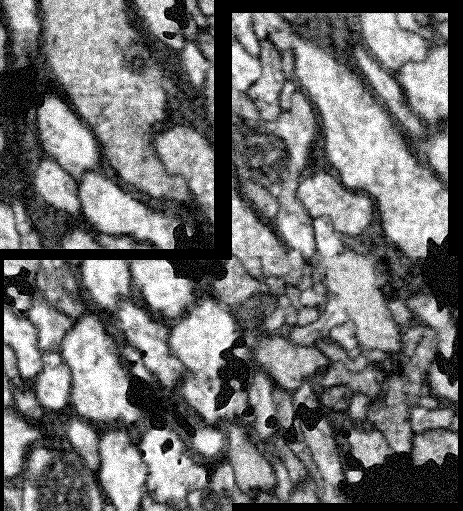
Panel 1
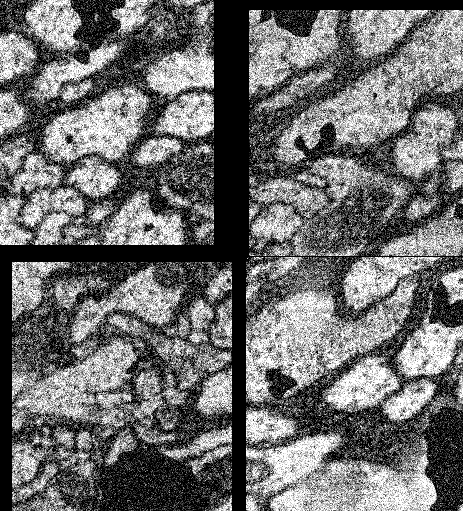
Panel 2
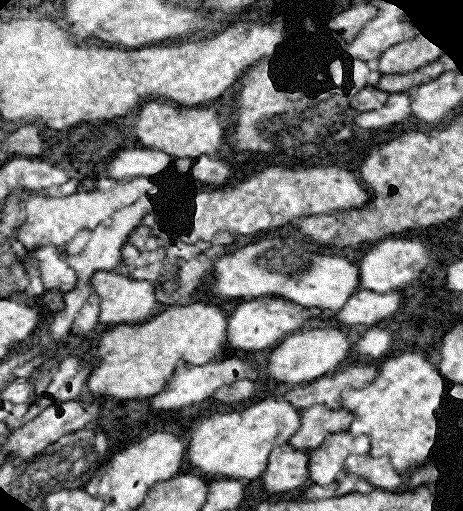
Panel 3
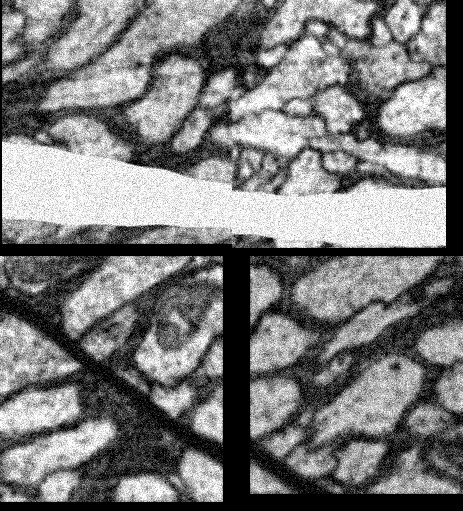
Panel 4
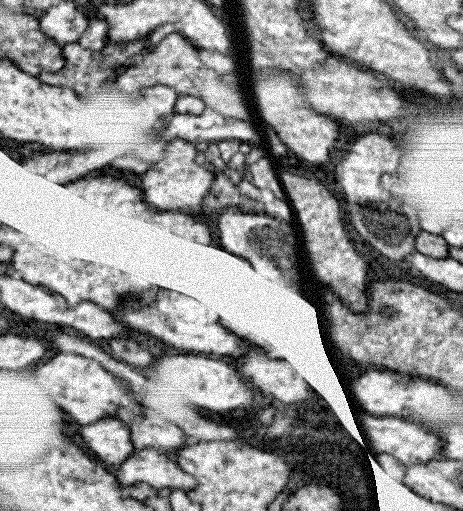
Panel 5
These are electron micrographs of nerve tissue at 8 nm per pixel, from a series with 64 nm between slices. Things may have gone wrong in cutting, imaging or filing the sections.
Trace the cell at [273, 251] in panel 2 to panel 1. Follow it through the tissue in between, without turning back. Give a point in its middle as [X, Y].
[208, 45]

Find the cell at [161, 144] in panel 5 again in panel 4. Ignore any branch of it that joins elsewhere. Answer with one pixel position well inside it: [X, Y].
[336, 162]

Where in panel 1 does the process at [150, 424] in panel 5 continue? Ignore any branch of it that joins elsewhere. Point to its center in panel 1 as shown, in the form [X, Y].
[51, 326]

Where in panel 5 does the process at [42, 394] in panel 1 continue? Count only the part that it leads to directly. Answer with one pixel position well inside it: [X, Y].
[109, 440]

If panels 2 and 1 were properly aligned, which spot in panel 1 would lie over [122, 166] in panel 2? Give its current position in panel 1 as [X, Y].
[70, 416]

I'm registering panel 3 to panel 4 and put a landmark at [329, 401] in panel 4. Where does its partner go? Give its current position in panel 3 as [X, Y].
[252, 405]

